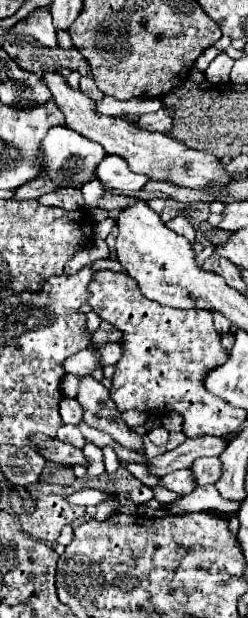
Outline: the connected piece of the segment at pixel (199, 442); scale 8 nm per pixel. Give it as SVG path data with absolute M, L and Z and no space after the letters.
M211 435L193 437L193 439L187 437L177 449L167 451L155 459L149 459L149 471L163 477L183 467L189 469L189 465L193 465L195 459L203 455L221 455L227 449L227 445L229 445L229 439L223 439L223 437L211 437Z

